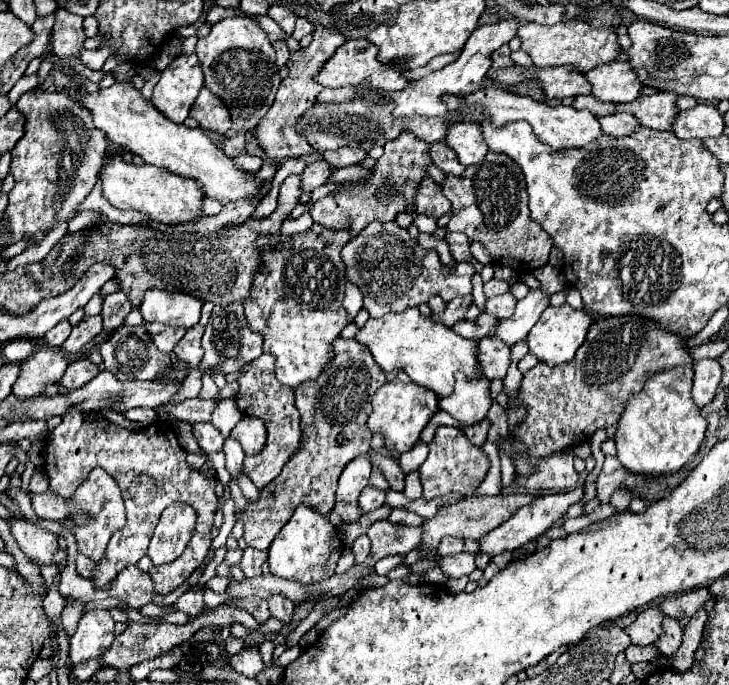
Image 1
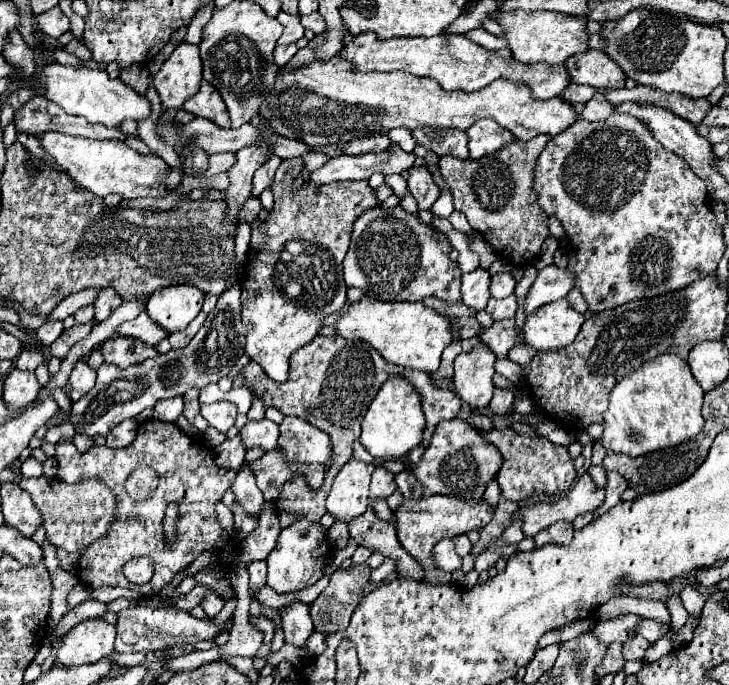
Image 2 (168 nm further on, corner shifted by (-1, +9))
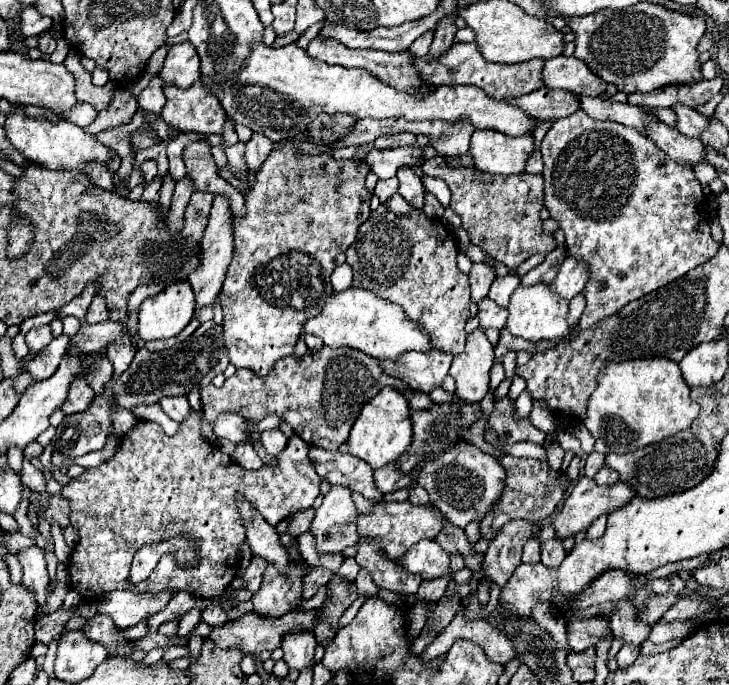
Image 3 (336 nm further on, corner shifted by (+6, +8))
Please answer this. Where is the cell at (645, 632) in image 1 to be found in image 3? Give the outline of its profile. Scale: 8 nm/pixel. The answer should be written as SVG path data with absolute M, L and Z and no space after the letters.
M586 618L566 624L568 632L568 648L574 652L582 652L588 646L596 646L600 638L606 638L610 630L610 622L604 618Z

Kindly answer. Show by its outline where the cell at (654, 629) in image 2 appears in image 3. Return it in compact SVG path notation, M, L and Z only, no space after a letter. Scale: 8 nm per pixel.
M630 600L612 602L614 610L610 616L610 628L614 638L620 638L622 642L642 644L650 634L650 624L642 624L636 620L636 608Z

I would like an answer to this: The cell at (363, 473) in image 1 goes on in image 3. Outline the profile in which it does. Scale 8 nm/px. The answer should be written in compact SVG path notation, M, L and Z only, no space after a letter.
M332 486L310 524L310 532L316 538L316 552L342 554L348 546L356 546L360 540L356 516L358 510L352 502L352 492L346 486Z

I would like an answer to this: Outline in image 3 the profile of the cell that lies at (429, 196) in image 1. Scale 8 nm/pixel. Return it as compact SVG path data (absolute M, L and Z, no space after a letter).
M404 166L400 168L400 172L396 172L398 178L398 194L414 208L422 208L424 206L424 186L420 182L420 178L414 174L412 168Z

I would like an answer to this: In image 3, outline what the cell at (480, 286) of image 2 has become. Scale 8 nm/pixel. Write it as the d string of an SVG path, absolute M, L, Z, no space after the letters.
M478 262L478 264L472 266L472 270L470 270L468 276L470 276L472 300L480 302L482 298L486 298L486 294L490 290L490 284L496 278L496 270L490 264L486 264L486 262Z

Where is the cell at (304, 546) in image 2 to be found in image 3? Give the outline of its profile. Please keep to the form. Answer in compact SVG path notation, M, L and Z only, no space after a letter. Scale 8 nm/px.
M294 560L290 562L288 570L288 576L280 576L274 566L268 566L262 588L252 596L256 614L264 618L280 618L300 606L302 578L306 572Z

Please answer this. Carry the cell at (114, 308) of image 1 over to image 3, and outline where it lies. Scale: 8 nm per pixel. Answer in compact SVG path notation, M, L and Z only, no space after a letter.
M96 294L94 300L92 300L92 304L90 304L90 308L88 308L88 312L86 312L86 322L98 324L98 322L104 322L104 320L108 320L106 300L104 300L104 296Z

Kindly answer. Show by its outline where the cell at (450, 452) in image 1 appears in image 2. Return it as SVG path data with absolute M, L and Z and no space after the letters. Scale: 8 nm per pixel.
M451 419L439 421L431 445L425 449L421 461L413 467L413 475L423 485L423 497L435 493L443 495L461 495L465 499L483 497L487 481L491 481L501 467L501 455L483 439L483 435L471 427L467 421Z

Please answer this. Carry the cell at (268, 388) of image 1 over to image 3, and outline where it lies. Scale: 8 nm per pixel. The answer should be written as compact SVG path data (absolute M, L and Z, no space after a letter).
M316 446L310 448L310 460L316 472L330 480L330 484L342 484L350 490L358 490L366 500L382 502L384 494L374 484L374 470L364 460Z

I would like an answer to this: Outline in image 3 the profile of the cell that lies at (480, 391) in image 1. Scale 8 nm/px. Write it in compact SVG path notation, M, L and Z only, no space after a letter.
M482 328L466 336L466 348L454 356L450 376L456 380L456 396L464 402L480 402L490 388L490 368L494 364L494 346Z

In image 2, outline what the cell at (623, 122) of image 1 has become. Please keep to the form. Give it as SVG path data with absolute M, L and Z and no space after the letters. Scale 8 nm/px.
M595 93L591 97L591 101L585 103L585 109L583 109L581 117L587 119L587 121L603 121L603 119L611 117L613 113L615 113L615 105L609 103L609 101L605 101L603 95Z

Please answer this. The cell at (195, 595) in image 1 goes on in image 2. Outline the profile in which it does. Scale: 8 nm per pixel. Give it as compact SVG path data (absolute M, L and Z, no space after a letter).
M207 591L205 593L205 597L201 599L201 603L199 603L203 609L205 609L205 613L207 613L207 617L213 617L213 615L217 615L219 611L221 611L221 607L223 607L223 599L215 593L215 591Z

